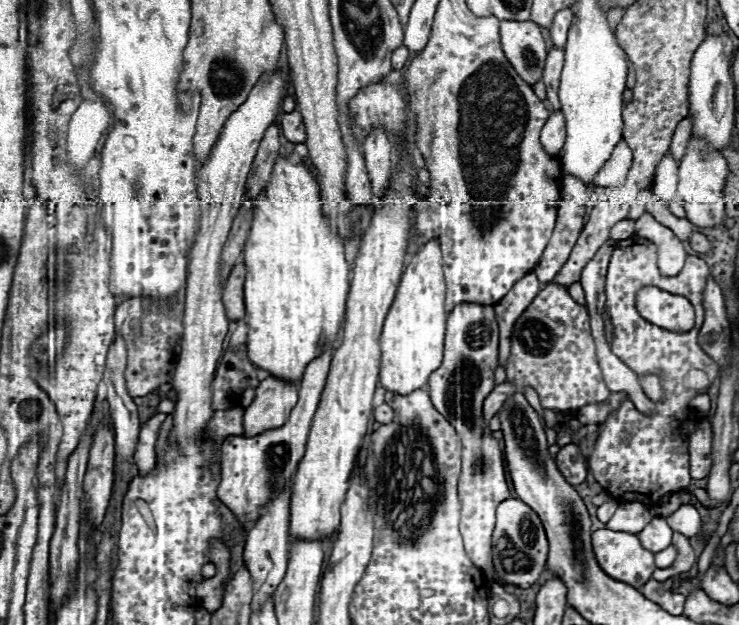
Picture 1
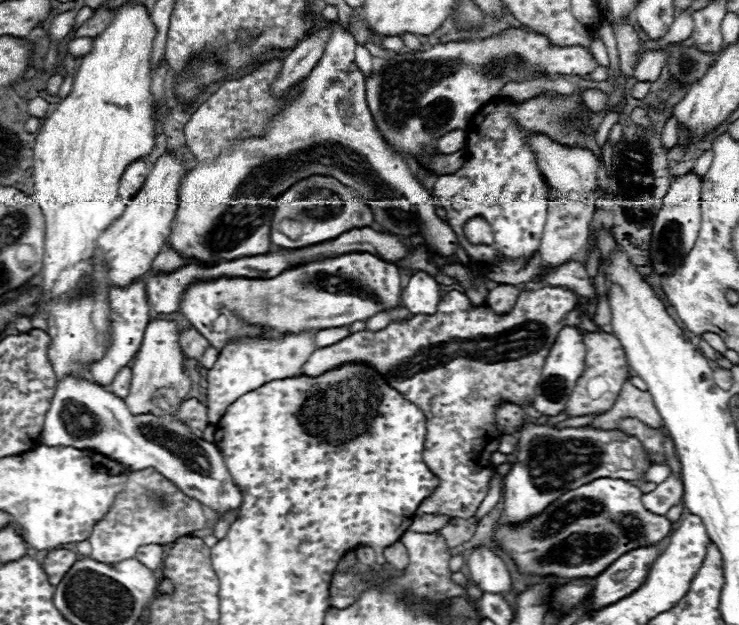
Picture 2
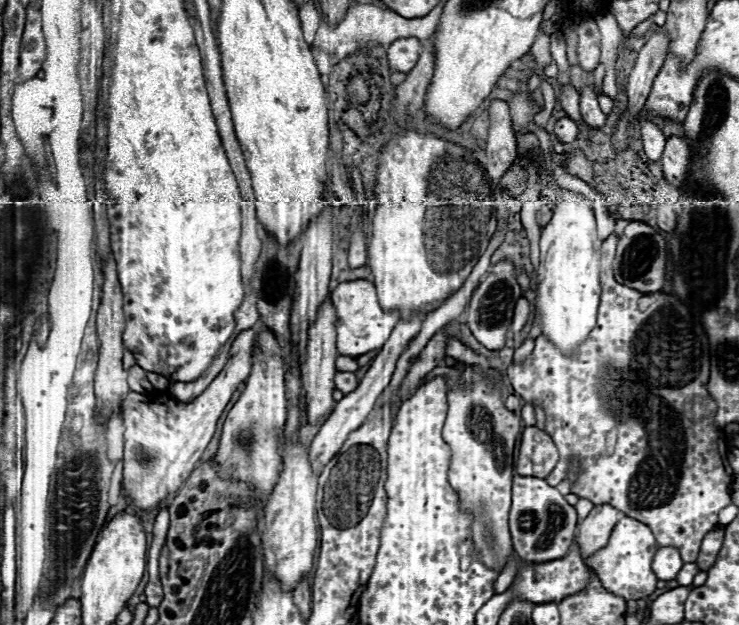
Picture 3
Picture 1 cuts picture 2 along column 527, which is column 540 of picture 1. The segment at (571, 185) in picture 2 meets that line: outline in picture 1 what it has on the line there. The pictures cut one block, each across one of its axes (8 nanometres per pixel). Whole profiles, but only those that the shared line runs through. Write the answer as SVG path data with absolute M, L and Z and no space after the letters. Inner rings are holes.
M562 110L550 112L550 116L542 128L540 142L542 142L544 150L550 154L558 154L562 150L562 146L566 142L566 122L564 122Z

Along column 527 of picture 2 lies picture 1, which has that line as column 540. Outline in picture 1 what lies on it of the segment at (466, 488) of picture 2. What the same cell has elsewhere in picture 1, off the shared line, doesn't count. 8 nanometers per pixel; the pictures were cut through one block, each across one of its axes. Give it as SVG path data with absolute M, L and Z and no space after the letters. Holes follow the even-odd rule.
M544 286L514 324L506 374L518 388L532 386L540 396L540 404L558 412L580 410L586 404L604 402L610 396L596 358L588 312L562 286Z

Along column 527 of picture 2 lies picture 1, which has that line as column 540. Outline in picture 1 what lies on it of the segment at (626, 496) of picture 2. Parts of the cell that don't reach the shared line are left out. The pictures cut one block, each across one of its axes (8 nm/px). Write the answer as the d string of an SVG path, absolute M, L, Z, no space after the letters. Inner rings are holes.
M518 498L504 500L496 510L496 528L492 534L492 568L498 576L498 582L512 584L518 588L530 588L542 570L546 568L548 542L540 518Z

